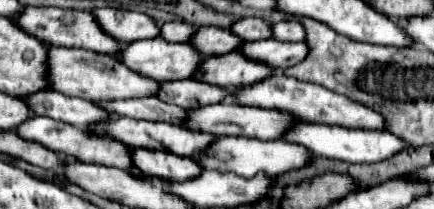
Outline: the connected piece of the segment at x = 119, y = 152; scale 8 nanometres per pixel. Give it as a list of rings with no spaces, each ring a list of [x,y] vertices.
[[[28,117],[24,123],[16,127],[16,133],[26,141],[36,141],[50,151],[56,151],[60,155],[80,155],[80,159],[88,159],[88,163],[108,163],[108,167],[132,167],[128,145],[120,143],[116,139],[96,139],[94,135],[88,135],[84,129],[68,127],[68,123],[56,123],[48,117]]]

